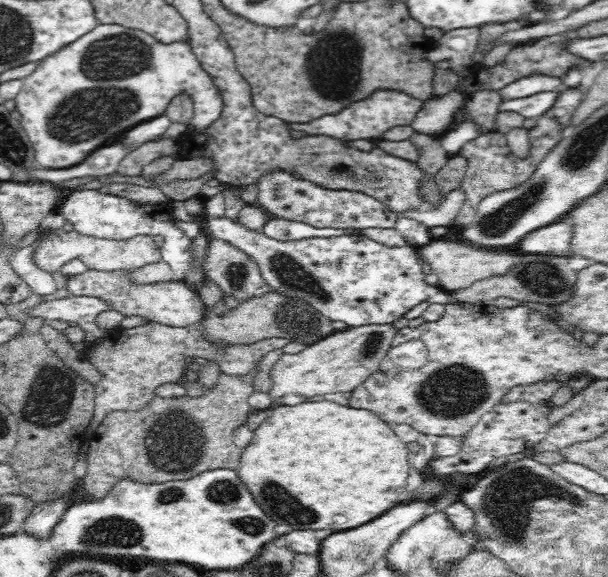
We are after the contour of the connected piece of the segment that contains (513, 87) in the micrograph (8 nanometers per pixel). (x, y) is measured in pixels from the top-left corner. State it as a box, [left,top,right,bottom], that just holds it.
[498,72,565,102]

